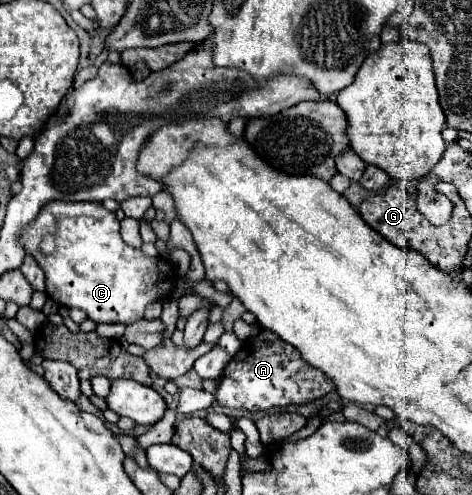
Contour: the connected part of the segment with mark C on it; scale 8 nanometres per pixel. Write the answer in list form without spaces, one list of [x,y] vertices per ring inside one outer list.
[[[50,203],[42,209],[42,215],[26,227],[22,233],[22,245],[26,253],[34,255],[38,265],[46,273],[46,293],[58,305],[78,307],[86,311],[88,319],[96,323],[134,323],[144,319],[144,311],[150,303],[162,301],[172,295],[176,271],[162,257],[148,257],[142,249],[130,247],[122,241],[118,231],[118,219],[102,203]]]

